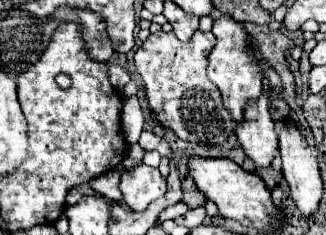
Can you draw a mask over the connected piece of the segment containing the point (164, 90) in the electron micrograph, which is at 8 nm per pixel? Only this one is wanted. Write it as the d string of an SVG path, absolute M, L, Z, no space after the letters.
M158 31L152 33L134 53L134 67L144 81L150 109L154 111L156 119L164 123L164 127L172 129L184 141L208 143L210 137L214 137L218 145L236 129L236 123L222 105L216 85L206 77L208 55L214 43L216 37L212 33L198 31L190 41L184 43L172 31Z

